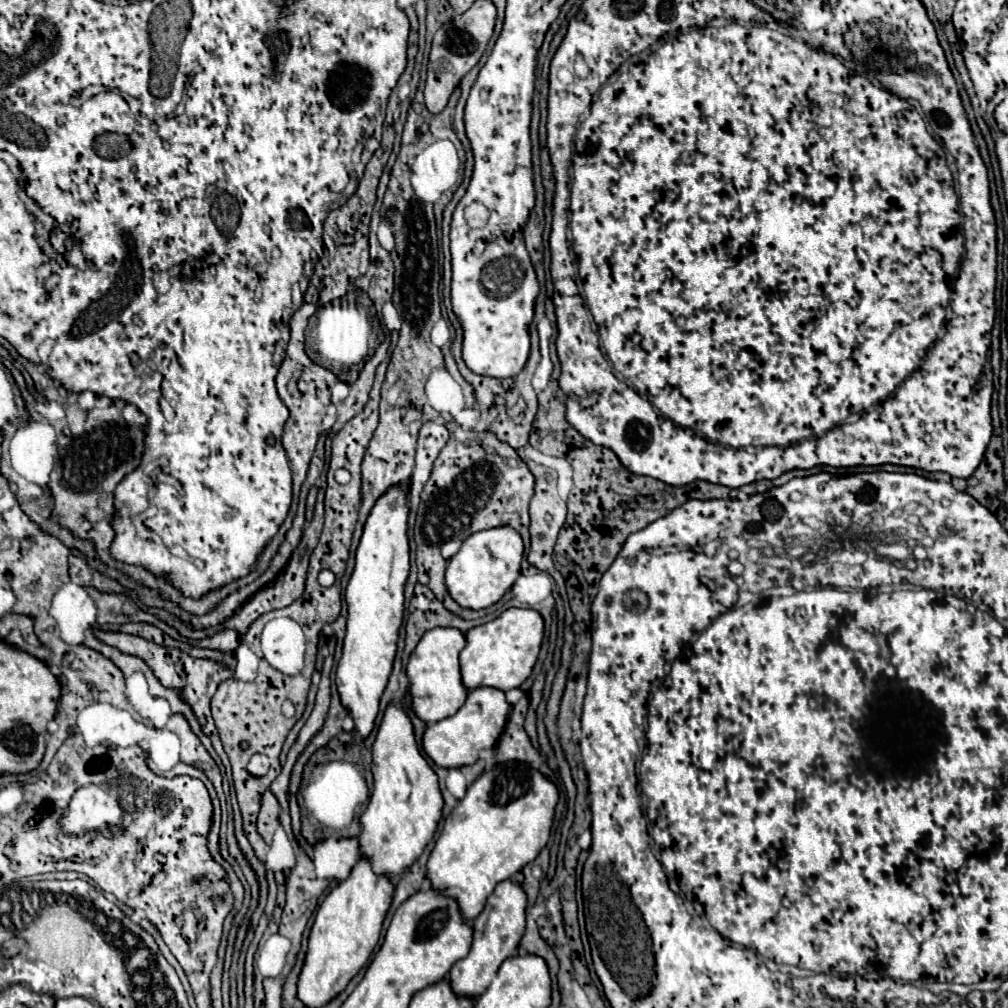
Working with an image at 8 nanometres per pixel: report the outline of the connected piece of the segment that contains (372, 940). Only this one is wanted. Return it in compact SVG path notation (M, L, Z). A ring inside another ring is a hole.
M360 857L350 877L338 883L322 901L316 923L308 939L308 955L298 979L298 997L308 1007L322 1007L336 997L348 981L364 967L374 951L382 923L390 909L394 895L394 883L388 875L372 873L372 861Z

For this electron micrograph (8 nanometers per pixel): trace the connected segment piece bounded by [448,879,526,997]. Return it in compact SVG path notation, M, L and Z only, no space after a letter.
M512 879L502 881L496 885L492 897L488 899L484 911L472 921L474 927L474 941L470 953L460 959L448 973L448 979L452 983L452 989L458 995L470 995L480 997L484 989L488 989L492 977L496 977L502 961L516 953L516 947L524 935L526 927L526 891L522 889L522 883L516 883Z

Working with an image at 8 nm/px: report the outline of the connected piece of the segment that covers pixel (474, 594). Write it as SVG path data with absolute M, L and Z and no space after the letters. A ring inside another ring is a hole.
M502 525L470 535L462 549L450 559L446 569L446 587L454 601L468 609L484 609L494 605L518 579L520 561L524 555L524 541L516 529Z

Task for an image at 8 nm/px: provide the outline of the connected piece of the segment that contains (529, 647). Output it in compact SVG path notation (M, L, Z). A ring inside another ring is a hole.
M512 607L512 609L506 609L494 621L470 629L466 633L466 641L468 643L462 649L462 653L460 653L460 669L462 669L462 681L464 681L464 685L468 689L476 689L476 687L488 685L488 687L496 687L496 689L502 689L502 691L520 687L530 677L530 673L532 673L532 667L534 667L534 663L538 659L538 653L540 653L542 639L544 639L544 619L534 609Z

